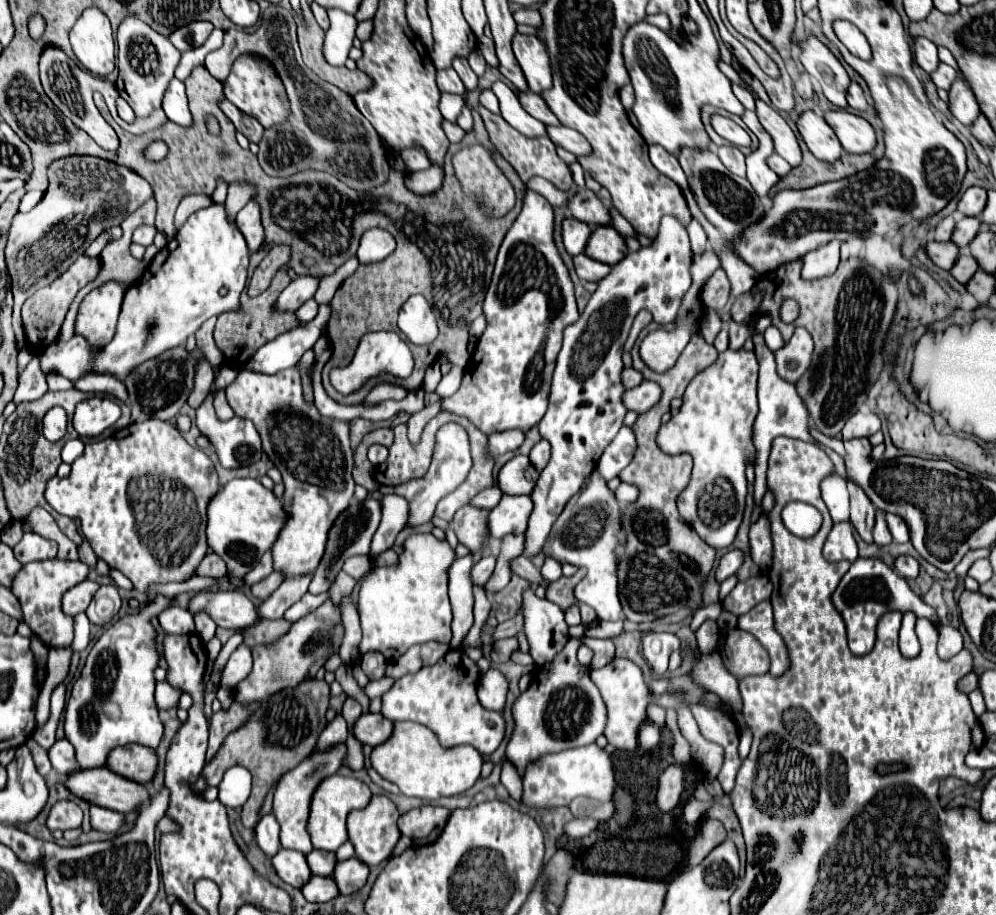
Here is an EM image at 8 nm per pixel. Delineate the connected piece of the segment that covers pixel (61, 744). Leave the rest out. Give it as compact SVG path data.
M60 739L52 745L52 749L48 751L52 767L56 769L56 773L60 773L62 777L68 777L74 771L80 771L80 765L76 765L76 749L72 749L72 743L68 743L66 739Z

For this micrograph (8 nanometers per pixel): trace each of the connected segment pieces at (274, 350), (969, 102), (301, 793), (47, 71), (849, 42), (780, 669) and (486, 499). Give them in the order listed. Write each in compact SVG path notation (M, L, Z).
M330 303L320 305L320 313L316 315L314 321L296 327L280 337L276 337L274 341L266 343L264 347L260 347L256 351L256 355L246 363L246 369L250 371L260 371L260 373L278 373L284 369L294 367L300 357L312 349L312 345L318 341L318 337L322 335L328 319L330 319L332 307Z
M958 73L956 81L952 83L952 89L950 89L950 111L966 127L970 127L972 121L980 113L976 97L974 97L974 93L962 73Z
M338 743L324 751L312 751L308 757L304 757L304 761L298 767L282 775L274 791L274 815L280 823L280 843L284 849L296 849L302 851L304 855L308 855L314 849L308 833L308 813L310 813L312 793L316 791L320 781L336 775L336 771L344 765L344 761L346 761L346 745Z
M46 47L40 55L40 79L42 79L42 87L44 93L52 99L52 103L68 117L72 119L74 125L78 125L80 129L84 129L94 141L98 141L98 145L106 150L110 144L119 144L116 131L110 127L110 123L100 115L100 111L96 109L92 95L95 92L102 93L108 108L116 108L116 99L118 99L118 91L116 85L112 81L108 81L106 77L96 77L92 73L88 73L86 69L82 69L74 59L70 59L66 53L62 53L56 47Z
M834 21L834 33L838 35L838 39L848 47L852 49L854 55L858 57L872 57L870 53L870 45L866 41L866 37L860 33L858 27L854 27L852 23L848 21Z
M762 601L754 609L750 609L750 613L742 615L738 621L738 627L752 633L766 647L772 659L772 667L770 667L772 677L780 677L790 669L788 647L784 645L784 639L780 637L780 633L776 633L770 601Z
M494 485L494 487L488 487L488 489L484 489L482 493L478 493L478 495L472 499L472 505L492 509L494 505L498 505L498 501L502 499L502 495L504 495L504 493L500 493L500 487Z

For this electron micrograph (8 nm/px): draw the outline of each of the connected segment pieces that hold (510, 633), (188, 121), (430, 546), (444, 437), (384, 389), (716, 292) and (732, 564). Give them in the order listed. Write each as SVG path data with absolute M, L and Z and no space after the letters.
M520 611L516 617L512 617L512 619L504 621L504 623L498 623L498 627L494 629L494 639L514 637L514 635L518 635L522 631L522 625L524 625L524 615Z
M172 79L166 93L164 93L164 101L162 101L162 109L166 113L166 117L178 125L192 125L192 113L188 109L188 101L186 101L186 93L184 93L184 83L178 79Z
M418 533L406 539L396 567L370 571L362 581L358 597L362 623L360 653L380 651L388 663L394 663L394 659L402 657L416 643L450 643L452 609L448 601L448 569L454 559L454 549L446 541L438 541L432 533Z
M448 423L442 425L436 433L436 445L434 445L434 457L432 457L432 465L426 473L426 477L422 479L412 479L404 485L398 485L396 489L390 487L380 487L378 491L384 493L402 493L404 497L408 497L410 503L410 515L408 515L408 525L406 527L416 527L422 523L428 523L434 515L436 503L446 497L448 493L452 493L460 483L464 483L464 479L468 477L472 469L472 457L470 457L470 441L468 441L468 433L456 425L456 423Z
M378 383L372 387L370 395L366 397L366 403L368 405L376 405L376 403L382 403L382 401L388 401L388 399L394 399L394 401L400 401L408 395L406 389L394 385L394 383Z
M716 269L714 275L706 281L702 293L702 303L712 309L720 309L720 305L726 305L728 301L728 277L724 269Z
M740 549L728 551L728 553L720 559L720 567L718 567L718 571L716 571L716 579L718 579L718 581L724 581L726 577L734 575L734 573L742 567L742 563L744 563L744 553L742 553Z

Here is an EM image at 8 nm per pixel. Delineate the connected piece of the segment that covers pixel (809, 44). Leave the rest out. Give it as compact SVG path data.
M808 35L804 41L798 43L800 47L800 63L804 71L818 83L822 95L840 109L848 109L846 103L846 89L850 77L842 63L834 57L834 53L814 35Z

